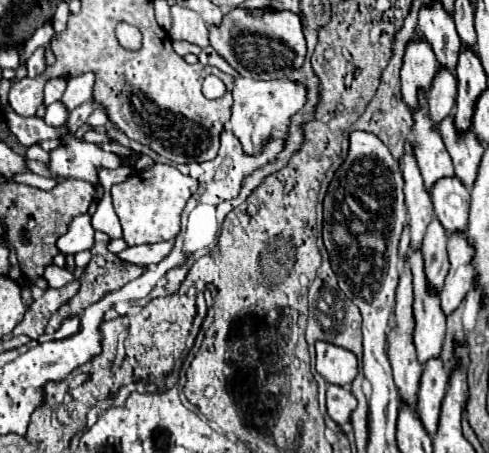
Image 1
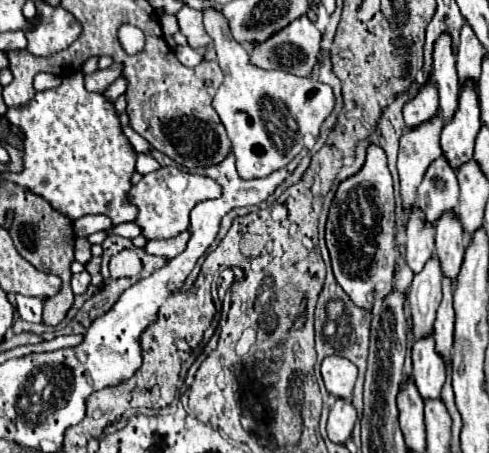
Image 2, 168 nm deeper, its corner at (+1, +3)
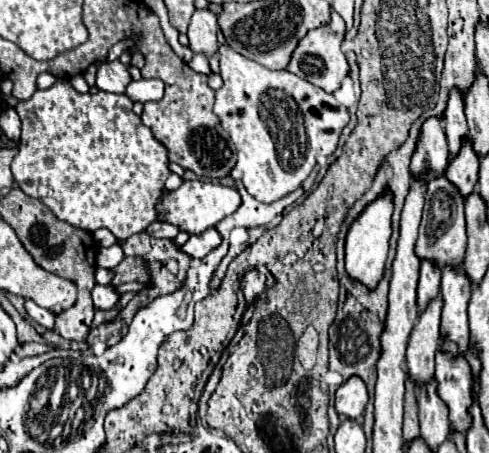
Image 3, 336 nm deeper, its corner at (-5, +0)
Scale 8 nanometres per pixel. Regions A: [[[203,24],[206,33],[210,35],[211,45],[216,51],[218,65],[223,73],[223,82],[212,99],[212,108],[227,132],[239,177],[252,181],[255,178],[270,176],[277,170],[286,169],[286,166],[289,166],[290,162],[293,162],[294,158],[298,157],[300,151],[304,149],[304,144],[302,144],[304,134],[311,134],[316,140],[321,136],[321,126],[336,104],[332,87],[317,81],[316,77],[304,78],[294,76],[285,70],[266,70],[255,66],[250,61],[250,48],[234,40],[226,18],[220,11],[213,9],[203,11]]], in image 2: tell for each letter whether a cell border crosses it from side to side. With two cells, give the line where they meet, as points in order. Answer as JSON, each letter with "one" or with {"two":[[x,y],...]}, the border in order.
{"A":"one"}

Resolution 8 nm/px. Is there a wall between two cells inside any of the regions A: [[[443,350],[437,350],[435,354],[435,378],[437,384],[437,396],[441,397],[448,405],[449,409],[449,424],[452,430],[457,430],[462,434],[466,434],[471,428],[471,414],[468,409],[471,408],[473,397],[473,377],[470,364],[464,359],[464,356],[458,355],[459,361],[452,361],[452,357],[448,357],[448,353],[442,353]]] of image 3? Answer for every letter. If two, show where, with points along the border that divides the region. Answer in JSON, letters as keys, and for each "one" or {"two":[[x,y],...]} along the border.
{"A":"one"}

